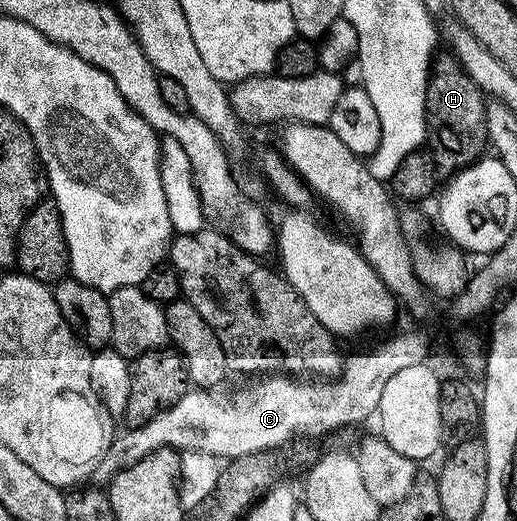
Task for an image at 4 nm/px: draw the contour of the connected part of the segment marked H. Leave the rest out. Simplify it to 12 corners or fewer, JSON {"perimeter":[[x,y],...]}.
{"perimeter":[[453,53],[426,82],[426,142],[439,176],[487,150],[484,92]]}

